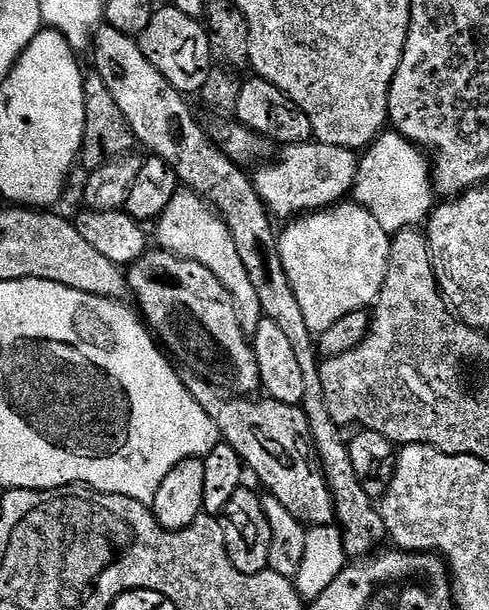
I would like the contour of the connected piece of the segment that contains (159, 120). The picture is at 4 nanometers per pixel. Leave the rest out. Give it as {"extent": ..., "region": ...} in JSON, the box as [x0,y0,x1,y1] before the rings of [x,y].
{"extent":[93,26,386,558],"region":[[[106,26],[94,30],[93,51],[95,50],[94,75],[109,86],[109,94],[113,94],[113,102],[125,114],[125,122],[129,122],[131,132],[140,145],[144,144],[150,155],[161,158],[173,170],[180,185],[190,188],[198,196],[202,196],[226,221],[233,234],[233,242],[237,242],[237,254],[245,266],[253,286],[257,290],[257,298],[261,302],[264,317],[281,329],[290,344],[293,355],[301,369],[304,379],[304,393],[300,407],[306,414],[315,450],[323,464],[335,500],[336,519],[343,533],[344,550],[351,558],[365,558],[372,555],[386,537],[386,528],[382,513],[375,507],[367,494],[368,489],[360,482],[353,470],[347,448],[346,437],[342,436],[340,425],[329,417],[325,407],[324,387],[321,384],[321,357],[317,351],[316,337],[305,326],[305,316],[297,306],[297,298],[281,266],[277,228],[274,228],[261,197],[255,190],[250,175],[240,165],[235,164],[224,154],[214,139],[201,125],[195,121],[191,108],[187,105],[188,97],[179,92],[165,78],[161,78],[161,70],[145,58],[139,49],[139,41],[134,36],[121,34]]]}

